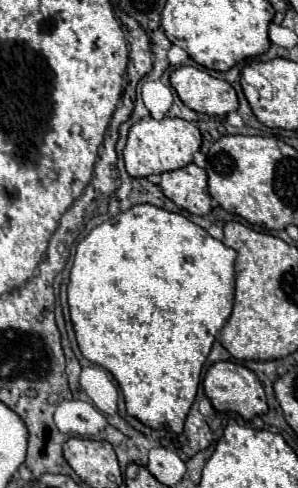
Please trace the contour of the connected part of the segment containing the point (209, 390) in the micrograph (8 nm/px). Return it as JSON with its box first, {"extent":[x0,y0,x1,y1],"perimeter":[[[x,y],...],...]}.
{"extent":[204,361,268,419],"perimeter":[[[230,361],[214,363],[204,375],[204,391],[216,411],[234,411],[240,413],[244,419],[252,419],[254,415],[262,415],[268,411],[266,393],[256,373],[238,363],[230,363]]]}

